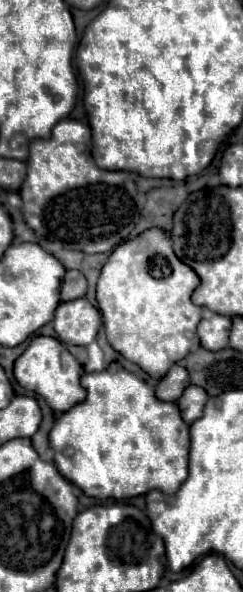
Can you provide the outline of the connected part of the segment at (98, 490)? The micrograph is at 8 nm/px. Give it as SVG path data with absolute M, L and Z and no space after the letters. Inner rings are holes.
M127 370L115 374L89 372L81 376L81 384L87 390L87 398L63 412L49 432L49 442L55 450L55 466L61 476L79 486L87 496L99 500L129 500L159 490L173 502L179 486L187 480L189 458L189 424L181 418L179 406L159 400L153 388Z

